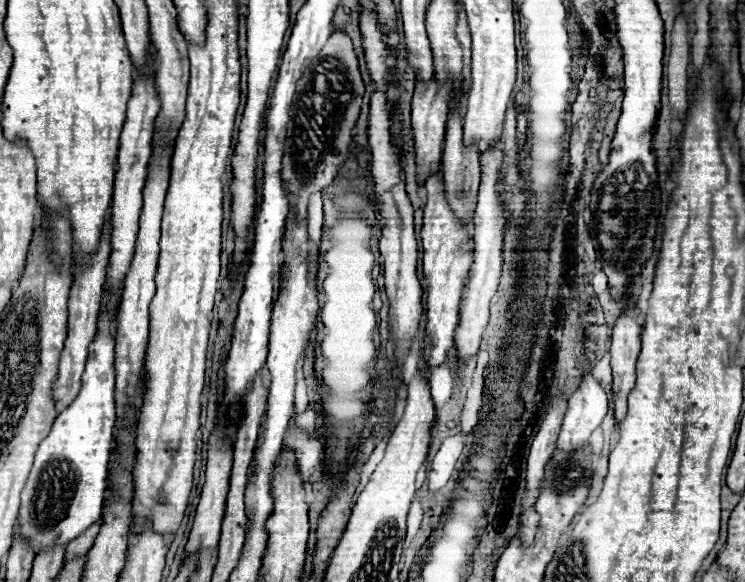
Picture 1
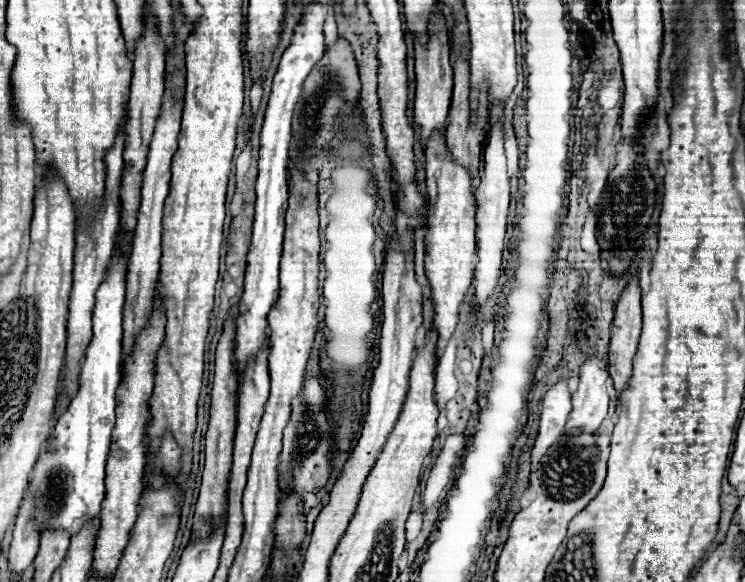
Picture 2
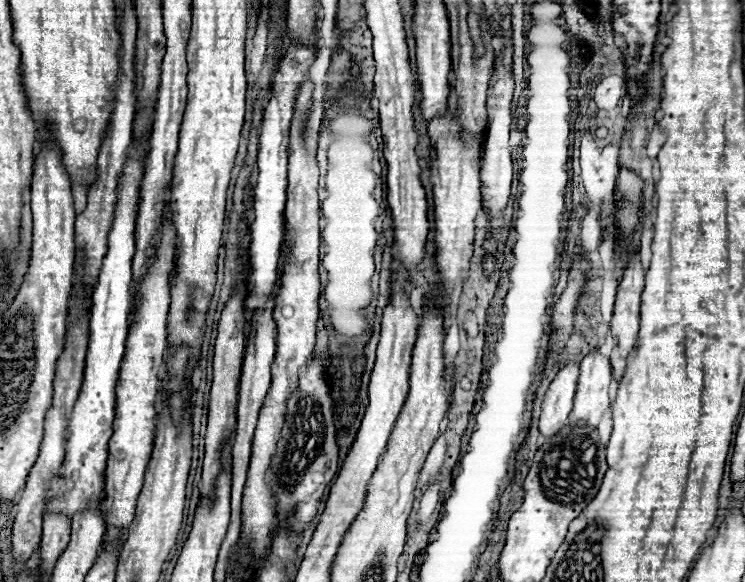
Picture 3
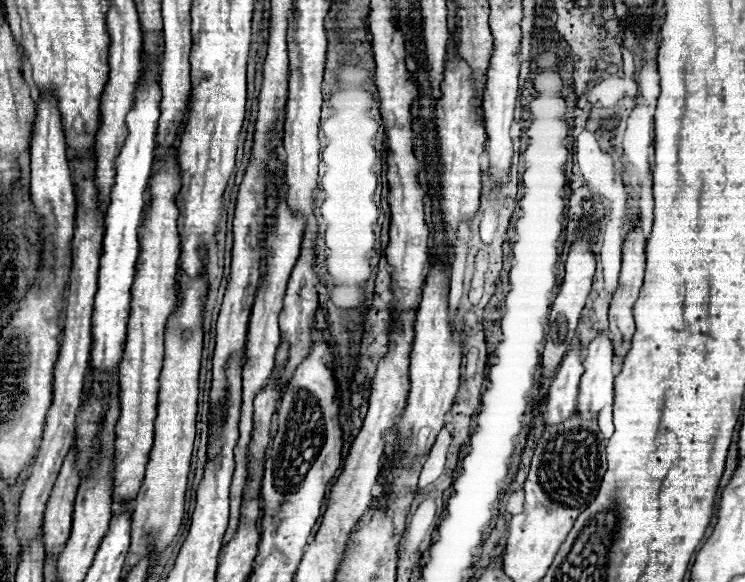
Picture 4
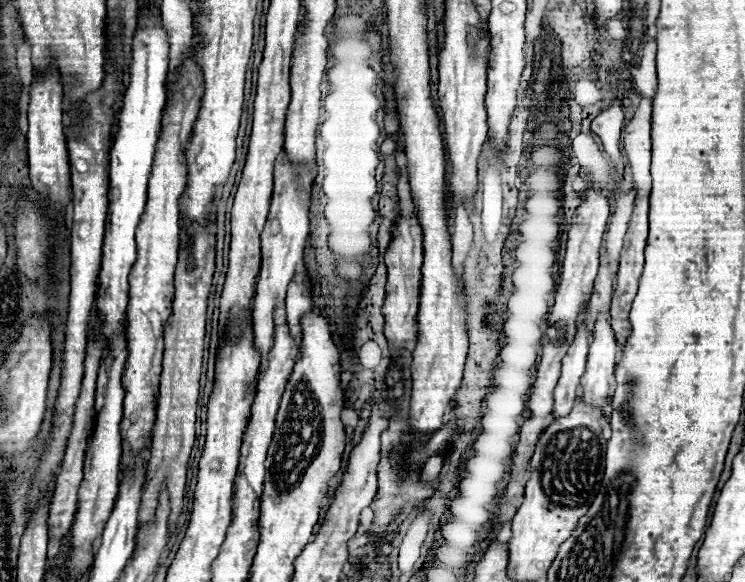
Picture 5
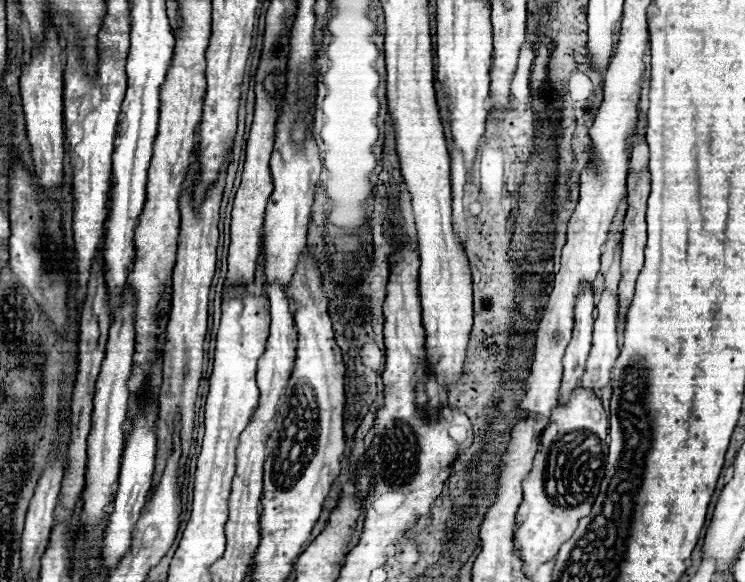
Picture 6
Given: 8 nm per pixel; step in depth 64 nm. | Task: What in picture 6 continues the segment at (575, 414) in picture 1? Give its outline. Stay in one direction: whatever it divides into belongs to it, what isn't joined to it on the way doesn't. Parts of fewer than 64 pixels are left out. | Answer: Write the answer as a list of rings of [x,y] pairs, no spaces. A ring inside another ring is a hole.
[[[604,290],[598,302],[598,318],[594,322],[594,342],[588,354],[582,386],[600,392],[612,380],[612,368],[618,358],[618,296]]]

